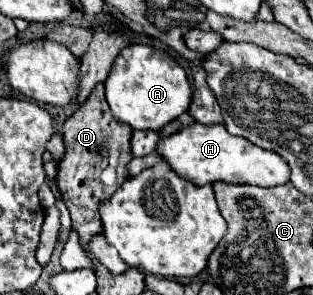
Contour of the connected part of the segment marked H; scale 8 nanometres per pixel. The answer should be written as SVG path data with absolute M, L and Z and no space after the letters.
M192 123L190 127L172 133L170 137L162 137L156 145L160 157L172 165L174 173L192 181L194 185L208 183L232 183L232 185L258 185L258 187L276 187L290 181L288 163L278 157L278 153L256 147L254 143L230 135L222 123L218 125L202 125Z

